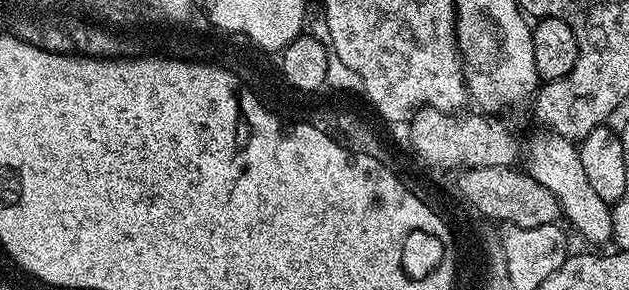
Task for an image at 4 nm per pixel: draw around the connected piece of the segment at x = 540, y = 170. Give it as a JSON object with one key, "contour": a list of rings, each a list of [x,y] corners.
{"contour":[[[541,131],[538,137],[533,137],[529,141],[529,172],[535,179],[535,183],[543,183],[561,208],[561,217],[569,220],[573,224],[573,229],[585,241],[590,241],[590,246],[601,247],[604,241],[608,242],[613,235],[613,224],[611,206],[591,187],[591,182],[587,180],[587,174],[583,171],[583,163],[579,163],[577,158],[578,146],[574,142],[567,141],[562,137]]]}

